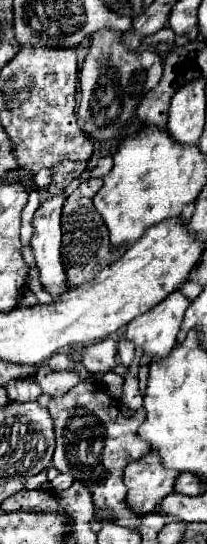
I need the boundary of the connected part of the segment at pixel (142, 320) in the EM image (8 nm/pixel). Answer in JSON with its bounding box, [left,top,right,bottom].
[124,292,190,362]

